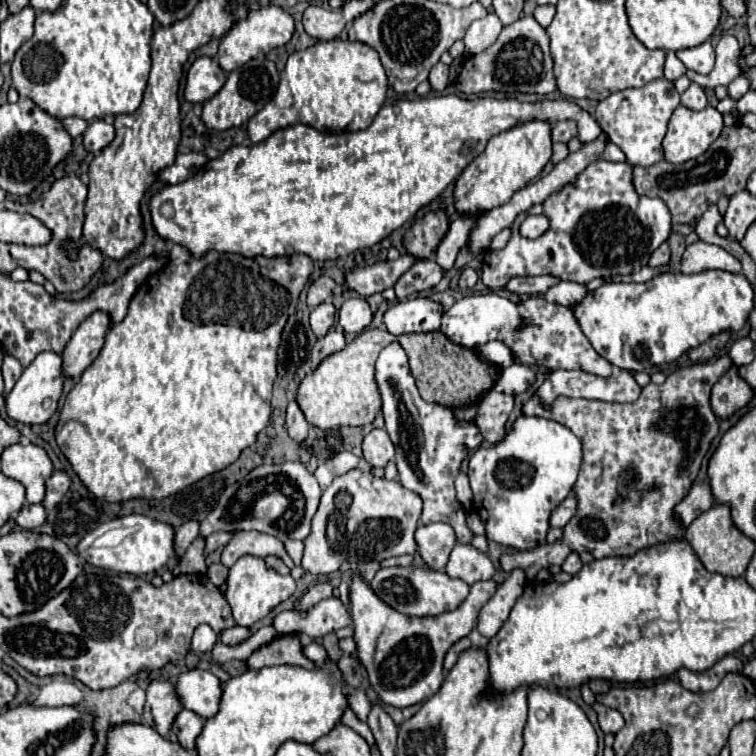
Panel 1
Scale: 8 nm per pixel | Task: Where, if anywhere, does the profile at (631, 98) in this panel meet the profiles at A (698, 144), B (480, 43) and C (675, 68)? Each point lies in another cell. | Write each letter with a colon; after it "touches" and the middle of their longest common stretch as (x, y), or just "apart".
A: touches (666, 132)
B: apart
C: touches (668, 78)

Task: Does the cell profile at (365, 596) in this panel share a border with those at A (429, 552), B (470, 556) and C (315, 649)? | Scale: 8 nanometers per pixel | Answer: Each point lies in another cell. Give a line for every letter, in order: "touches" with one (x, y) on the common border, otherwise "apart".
A: apart
B: touches (481, 580)
C: apart

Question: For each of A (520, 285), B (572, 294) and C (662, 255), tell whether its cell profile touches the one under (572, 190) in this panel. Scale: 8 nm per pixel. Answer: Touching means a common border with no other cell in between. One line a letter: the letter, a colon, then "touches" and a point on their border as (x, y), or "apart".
A: touches (520, 276)
B: touches (574, 281)
C: touches (653, 251)

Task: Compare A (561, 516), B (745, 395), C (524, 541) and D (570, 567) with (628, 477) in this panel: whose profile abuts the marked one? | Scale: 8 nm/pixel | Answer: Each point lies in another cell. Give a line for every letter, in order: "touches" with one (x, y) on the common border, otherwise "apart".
A: touches (575, 510)
B: touches (711, 391)
C: touches (571, 432)
D: touches (567, 556)

